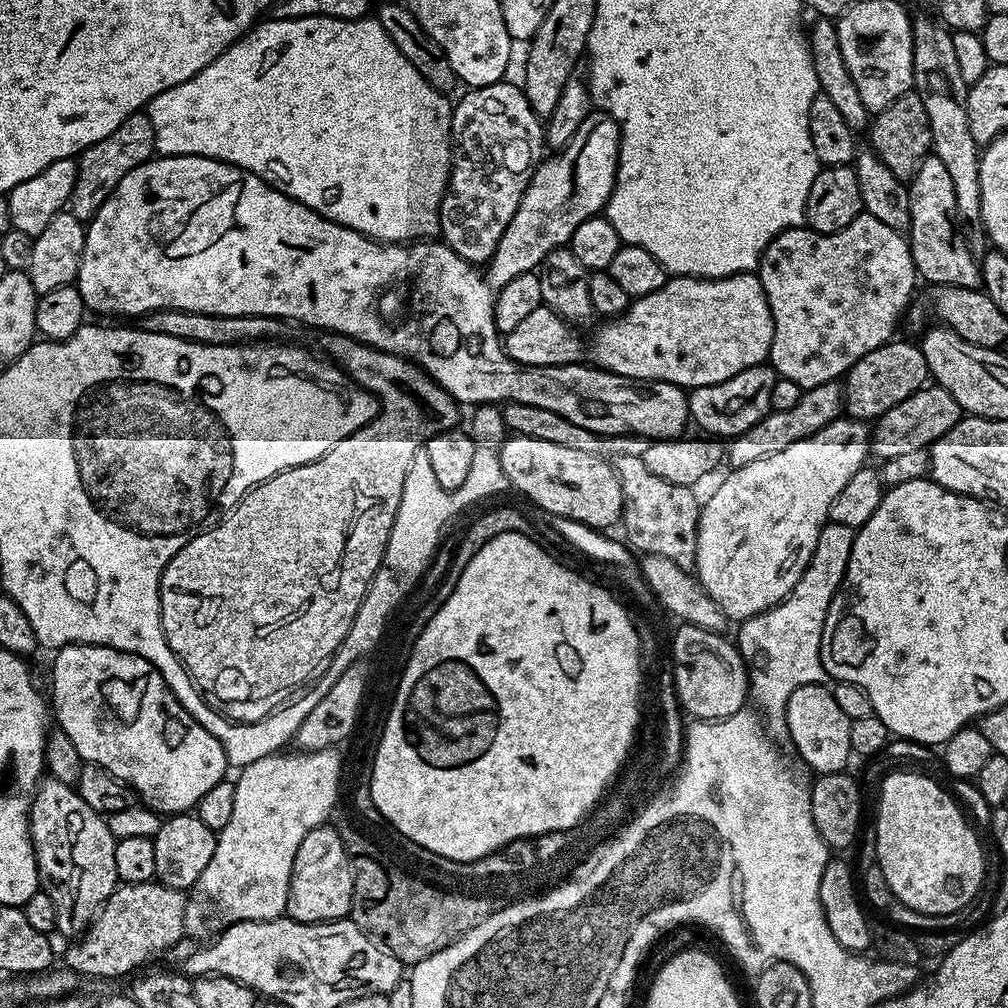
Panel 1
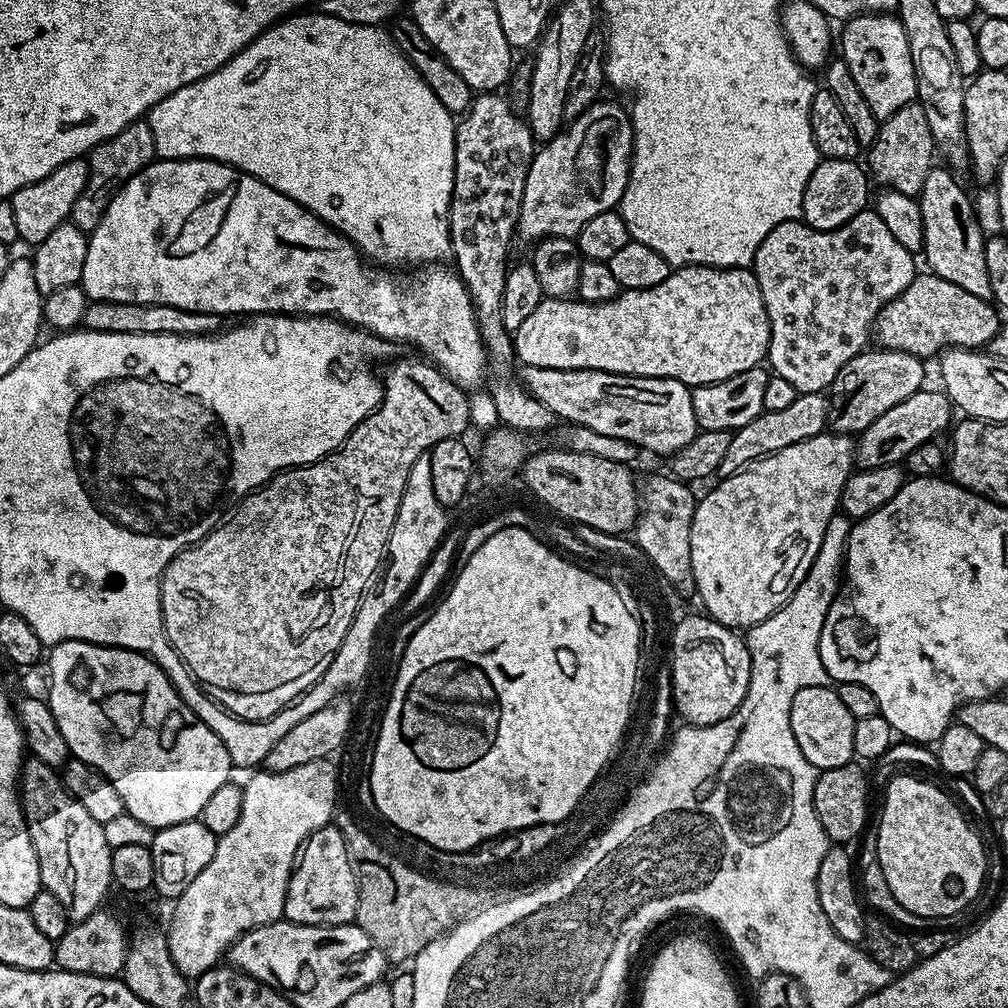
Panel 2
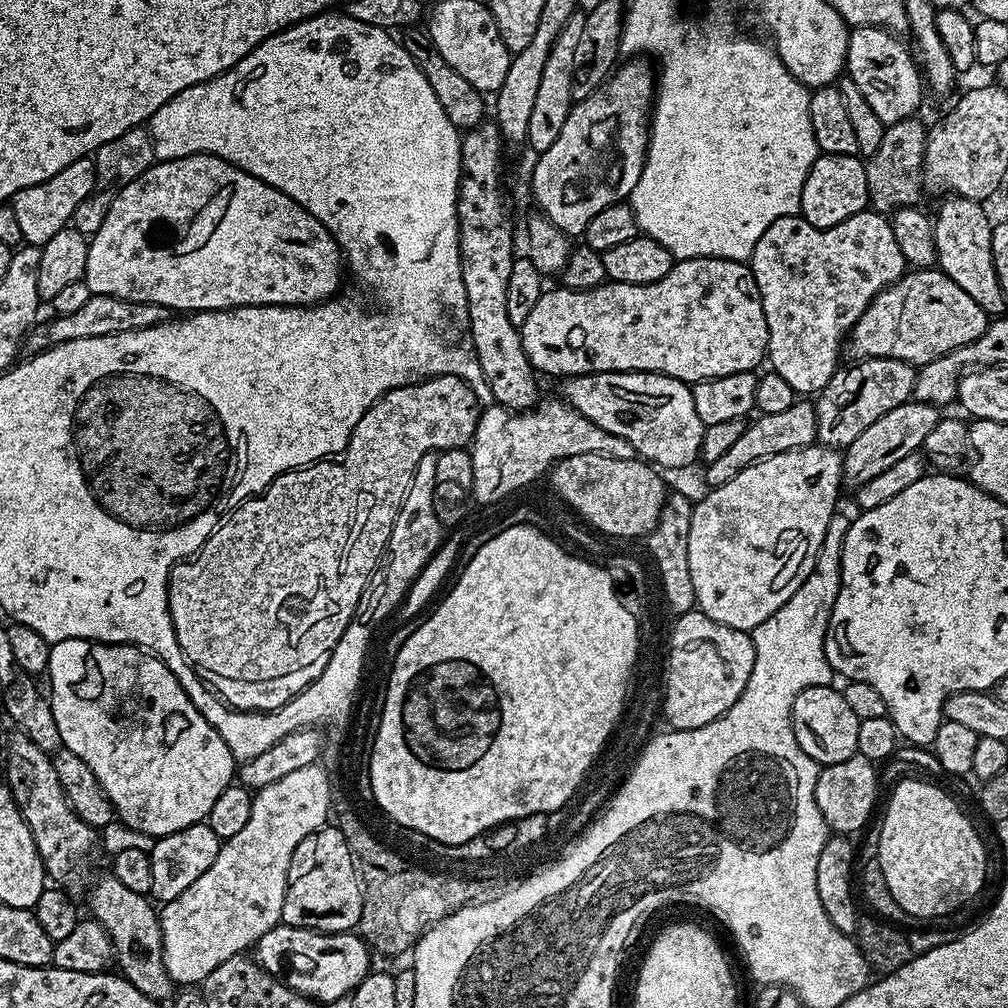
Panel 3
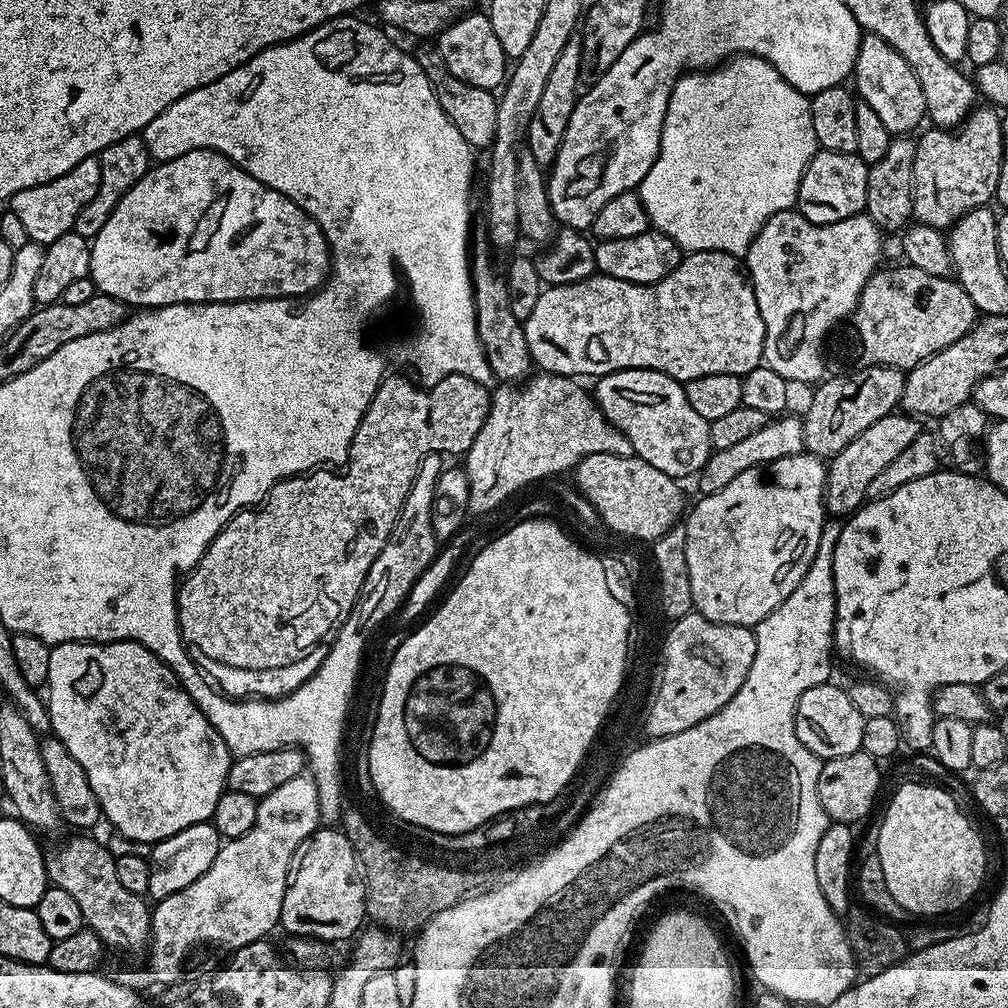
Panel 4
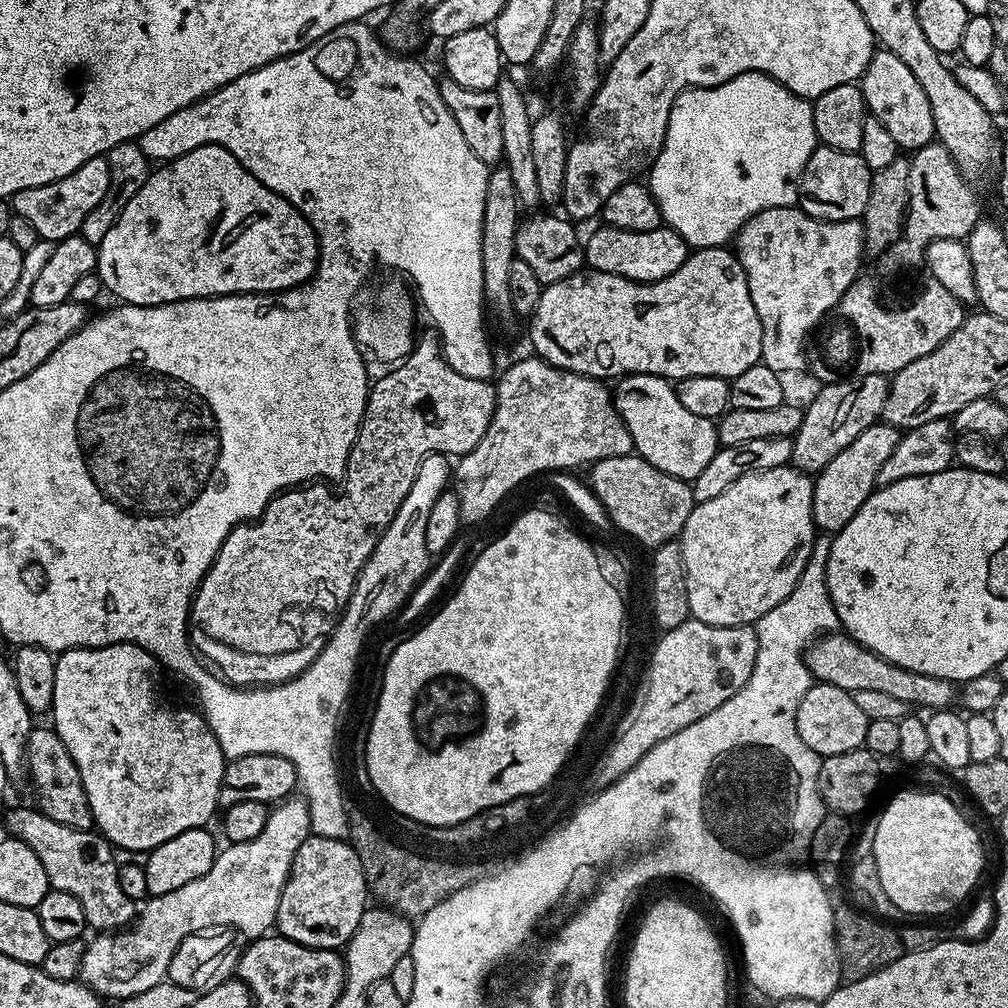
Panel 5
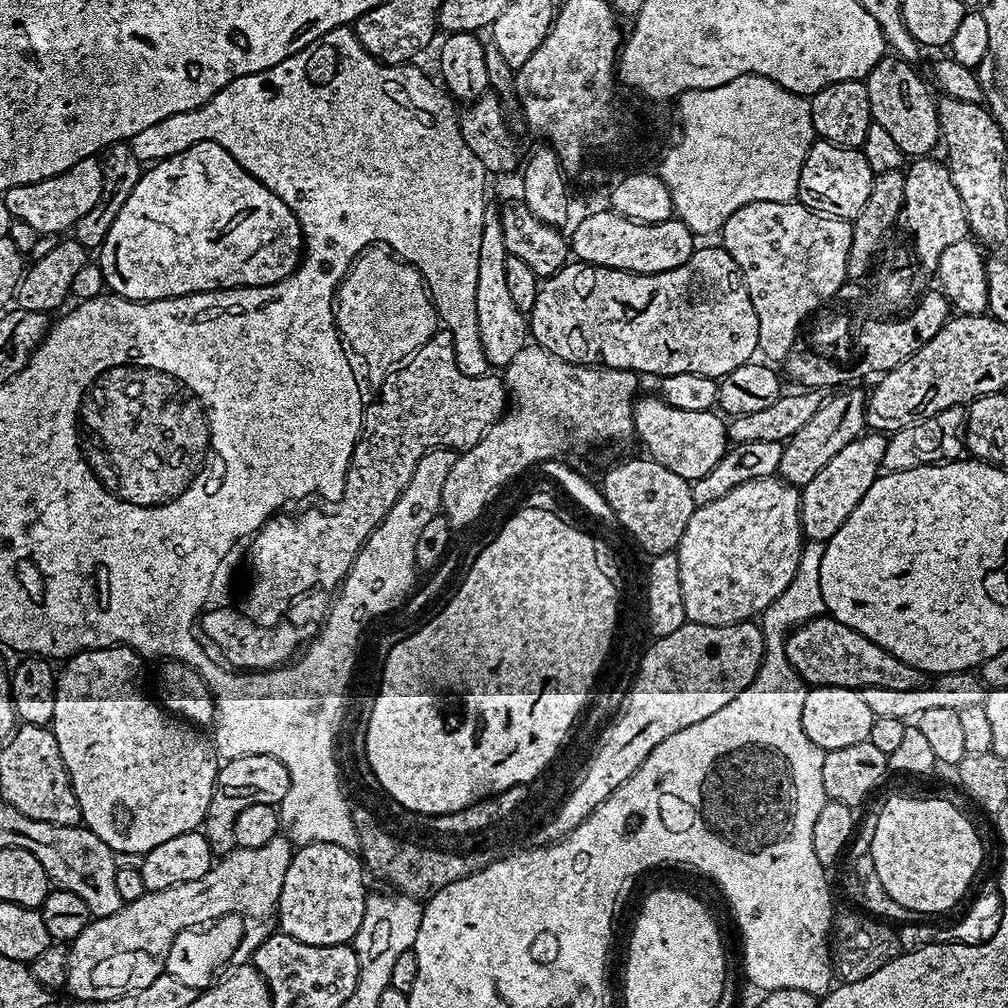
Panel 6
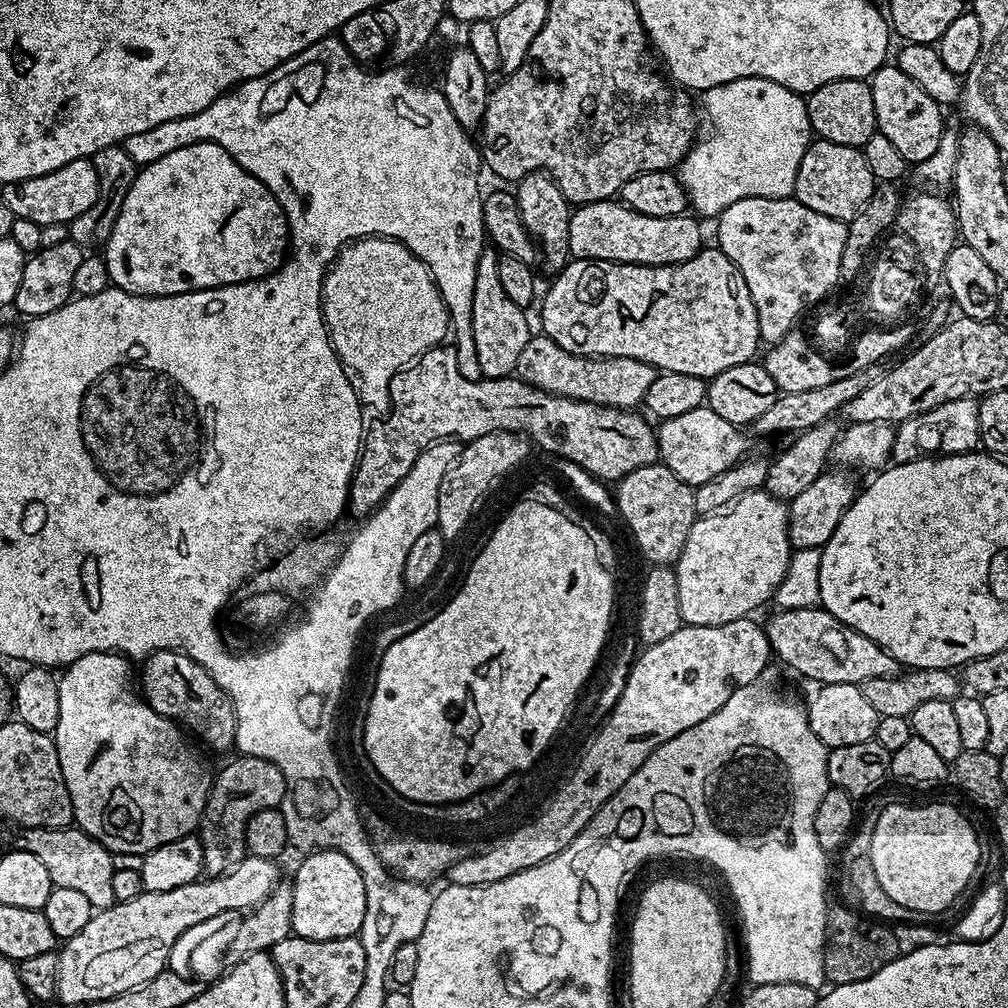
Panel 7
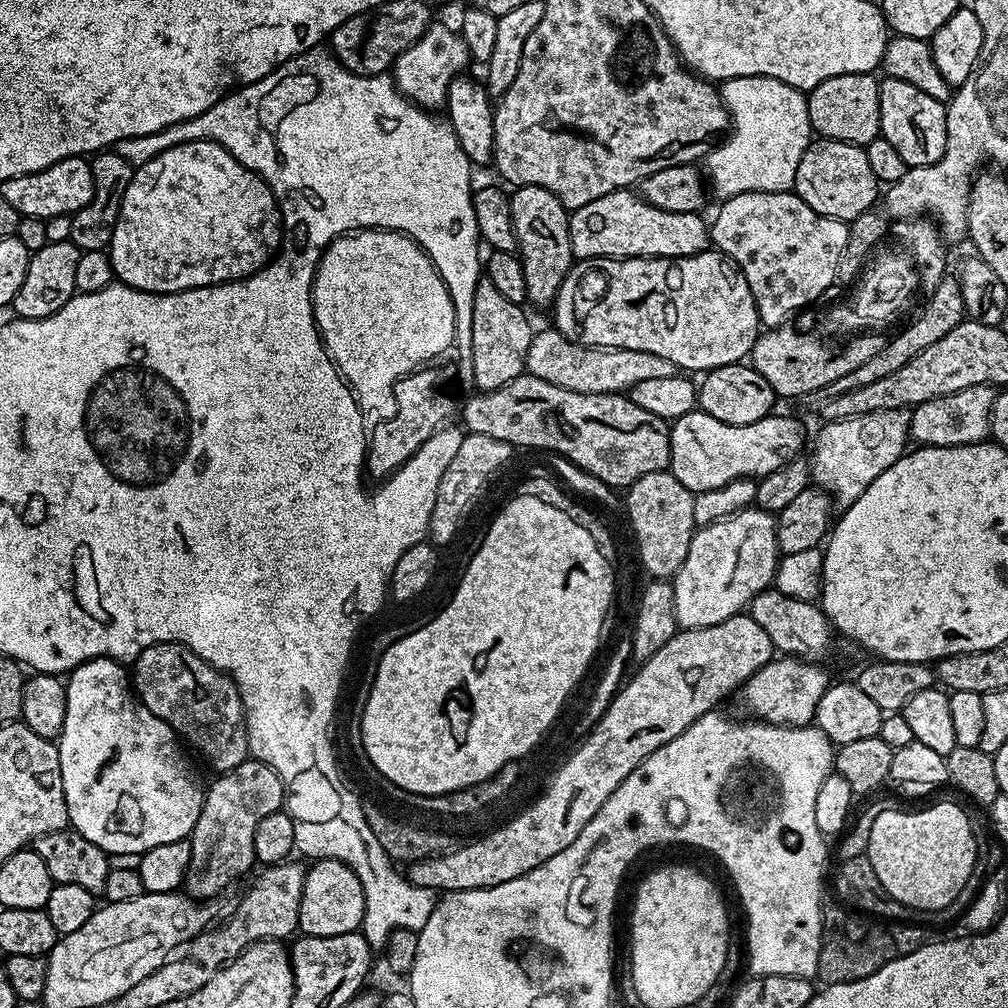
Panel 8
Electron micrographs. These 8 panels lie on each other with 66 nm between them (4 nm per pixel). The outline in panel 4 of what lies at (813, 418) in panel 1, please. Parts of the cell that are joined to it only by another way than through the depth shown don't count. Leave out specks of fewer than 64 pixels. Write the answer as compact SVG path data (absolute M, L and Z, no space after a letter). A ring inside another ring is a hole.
M780 414L775 418L769 418L766 426L762 426L762 430L754 430L754 434L749 434L745 440L729 446L726 450L713 451L702 466L702 470L694 477L694 483L700 487L699 495L718 494L718 490L722 490L729 482L734 482L734 478L738 478L738 474L742 474L742 470L778 462L778 458L790 458L794 454L804 451L803 419L799 415L788 415Z

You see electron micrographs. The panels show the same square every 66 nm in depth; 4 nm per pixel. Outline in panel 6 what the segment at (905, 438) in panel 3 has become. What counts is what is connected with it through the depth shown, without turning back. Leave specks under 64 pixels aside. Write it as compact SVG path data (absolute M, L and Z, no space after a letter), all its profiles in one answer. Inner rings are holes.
M865 431L851 440L810 482L804 485L800 494L800 530L805 541L827 542L848 521L850 514L866 498L866 490L874 486L877 476L881 475L882 454L886 454L888 436L883 432Z

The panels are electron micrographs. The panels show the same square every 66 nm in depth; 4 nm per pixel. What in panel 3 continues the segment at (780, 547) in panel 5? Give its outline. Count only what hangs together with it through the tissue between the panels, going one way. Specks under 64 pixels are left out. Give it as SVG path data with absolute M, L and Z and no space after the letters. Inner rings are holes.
M817 442L809 448L786 450L786 454L754 462L734 474L730 482L705 491L705 496L695 501L690 518L690 578L694 578L699 611L714 622L722 622L722 626L746 633L766 622L806 582L806 574L814 570L826 526L838 511L836 499L842 493L843 479L843 455Z

